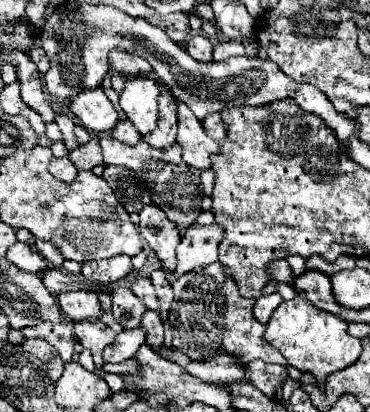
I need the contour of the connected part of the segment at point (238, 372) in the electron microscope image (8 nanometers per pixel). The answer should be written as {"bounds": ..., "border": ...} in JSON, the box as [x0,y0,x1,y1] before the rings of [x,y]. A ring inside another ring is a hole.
{"bounds":[155,349,245,381],"border":[[[155,349],[161,357],[171,359],[175,363],[179,363],[185,371],[189,371],[191,375],[203,379],[203,381],[245,381],[245,367],[237,365],[235,358],[229,357],[227,354],[221,354],[220,358],[212,361],[191,361],[185,353],[181,351],[171,351],[171,349]]]}

